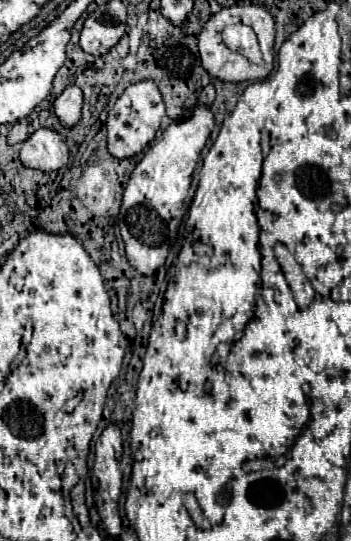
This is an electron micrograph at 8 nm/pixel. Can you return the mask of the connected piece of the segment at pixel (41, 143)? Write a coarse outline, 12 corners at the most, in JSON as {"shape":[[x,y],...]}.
{"shape":[[52,128],[24,140],[20,160],[42,172],[68,164],[68,144]]}

